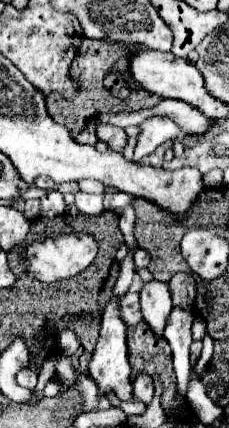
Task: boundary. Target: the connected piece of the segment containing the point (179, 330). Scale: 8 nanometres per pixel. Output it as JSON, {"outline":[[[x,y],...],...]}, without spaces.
{"outline":[[[172,309],[170,317],[168,317],[168,325],[164,331],[164,339],[170,343],[172,347],[172,359],[174,359],[174,371],[176,371],[176,379],[178,379],[178,395],[180,399],[186,397],[186,389],[188,389],[188,381],[190,381],[190,343],[192,343],[192,327],[194,321],[194,313],[186,311],[186,309]]]}

